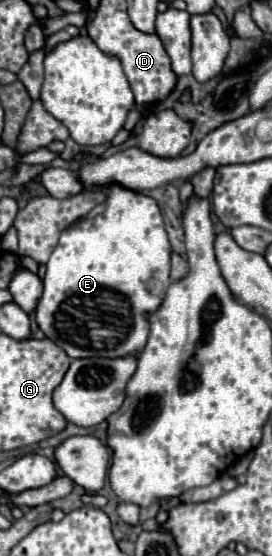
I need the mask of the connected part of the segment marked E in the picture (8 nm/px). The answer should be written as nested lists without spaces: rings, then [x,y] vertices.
[[[109,190],[109,198],[61,232],[59,244],[45,264],[43,296],[35,310],[43,334],[61,346],[69,358],[125,358],[139,356],[149,334],[149,316],[161,306],[171,284],[171,246],[163,226],[161,210],[153,198],[129,194],[129,190]]]

